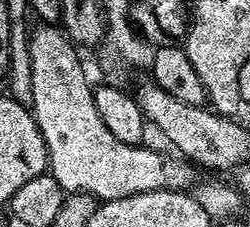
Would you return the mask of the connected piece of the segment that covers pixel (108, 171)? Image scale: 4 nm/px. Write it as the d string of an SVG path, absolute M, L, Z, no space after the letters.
M53 24L38 25L38 30L34 29L29 36L30 56L31 56L31 111L33 118L38 124L39 132L46 142L46 152L48 154L48 173L52 174L55 180L59 180L59 184L64 188L66 194L92 194L98 200L108 200L111 198L122 198L123 196L135 196L143 192L155 192L156 190L180 190L188 191L194 185L195 177L190 173L192 167L183 161L180 157L172 156L168 158L165 154L160 154L157 150L148 150L148 145L132 146L131 144L123 144L123 140L119 140L111 133L111 128L107 128L107 124L103 124L103 120L99 116L99 108L95 108L95 100L93 99L94 87L89 86L89 78L85 75L85 70L81 67L81 58L77 55L78 47L74 45L64 29L58 28Z

